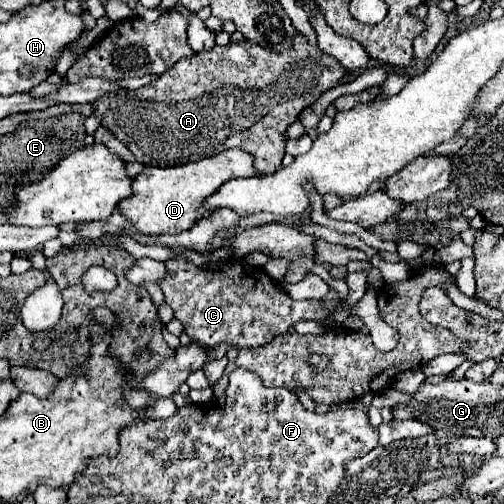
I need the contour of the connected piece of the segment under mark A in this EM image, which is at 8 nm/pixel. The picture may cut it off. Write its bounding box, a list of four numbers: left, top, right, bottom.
[92,33,344,175]

